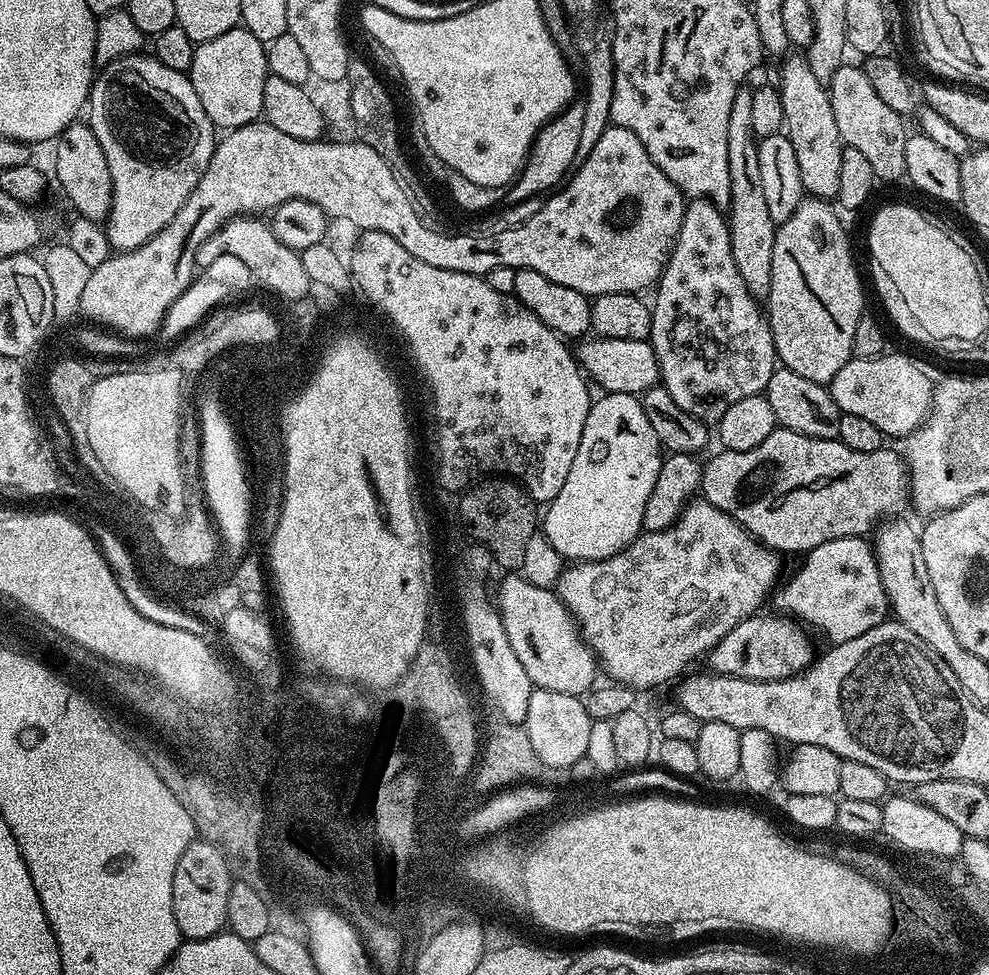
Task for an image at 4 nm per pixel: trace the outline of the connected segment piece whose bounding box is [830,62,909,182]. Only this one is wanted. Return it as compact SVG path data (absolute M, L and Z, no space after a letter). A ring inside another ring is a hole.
M848 62L841 63L840 69L832 75L830 95L838 134L843 143L858 150L858 154L862 154L862 158L870 162L870 170L877 181L903 181L907 173L906 142L909 137L909 133L904 132L905 117L899 116L894 110L890 110L890 106L886 106L886 102L882 102L863 67L851 68Z

